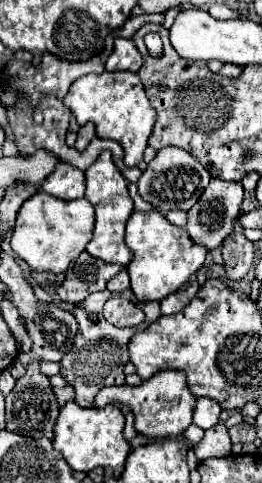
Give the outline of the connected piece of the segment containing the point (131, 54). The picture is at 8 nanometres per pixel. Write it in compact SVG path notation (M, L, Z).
M116 38L114 50L106 60L106 70L108 72L116 72L116 70L138 72L140 66L142 66L142 54L132 42L132 38Z

